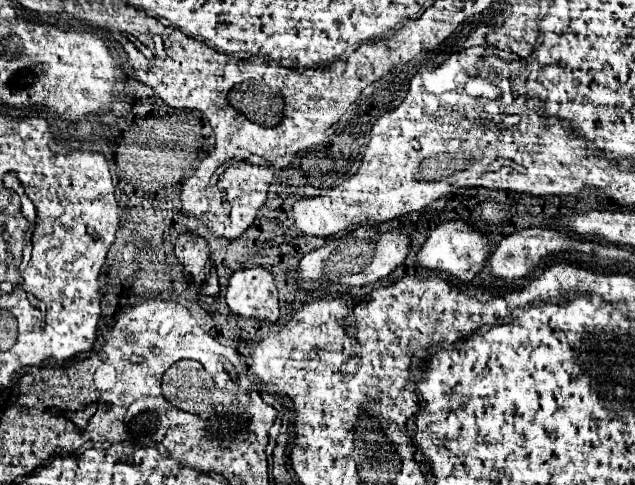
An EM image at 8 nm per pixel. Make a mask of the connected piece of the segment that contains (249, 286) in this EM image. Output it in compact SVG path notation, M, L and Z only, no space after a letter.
M244 268L230 276L226 302L240 318L276 324L278 292L272 274L264 268Z

